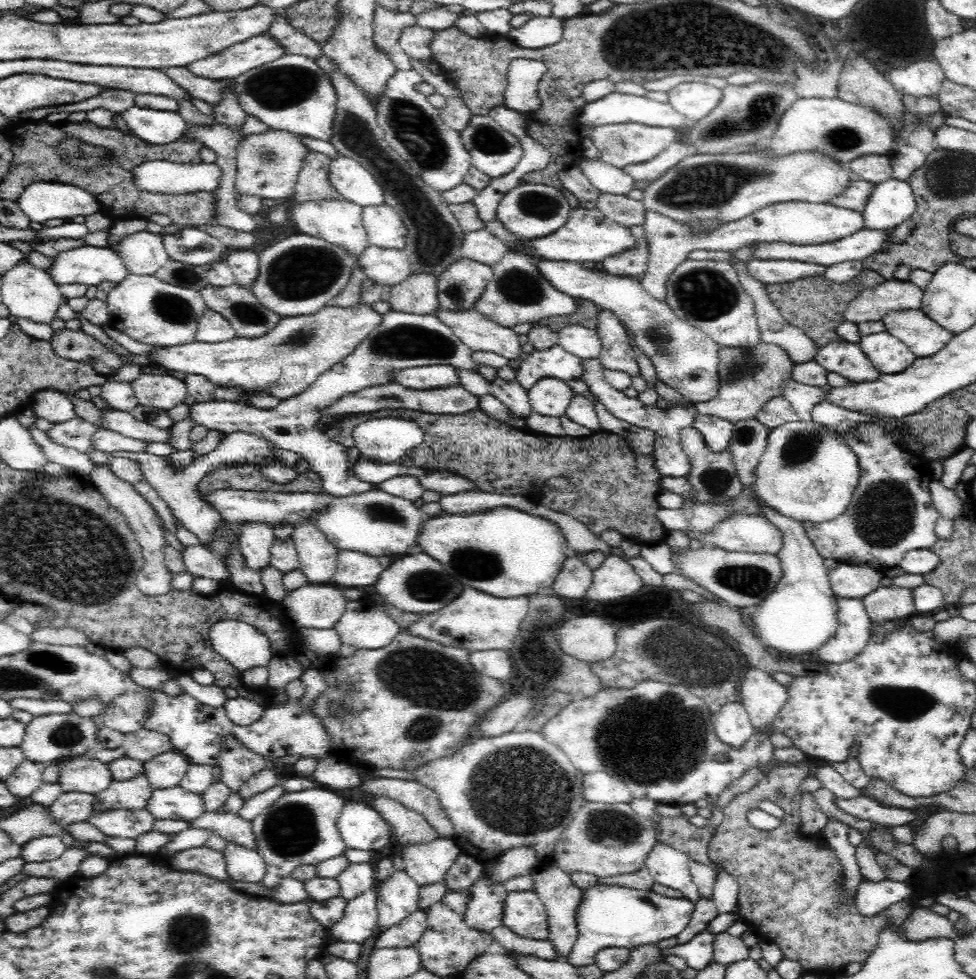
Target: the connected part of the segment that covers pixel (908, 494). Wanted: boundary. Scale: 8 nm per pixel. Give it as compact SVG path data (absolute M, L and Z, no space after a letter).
M859 422L842 437L858 457L861 475L850 505L842 516L822 524L804 523L804 529L820 556L825 560L835 559L838 563L848 565L866 565L884 572L899 565L906 552L931 550L939 540L935 528L940 520L940 513L936 511L929 492L929 485L933 481L930 465L913 452L900 448L884 434L876 422Z

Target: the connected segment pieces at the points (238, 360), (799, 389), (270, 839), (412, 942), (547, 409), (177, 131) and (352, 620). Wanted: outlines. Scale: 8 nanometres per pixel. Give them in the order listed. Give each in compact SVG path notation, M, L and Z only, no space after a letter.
M360 303L354 308L344 308L336 304L328 304L318 312L308 316L283 317L279 323L264 336L255 339L248 337L234 337L232 340L225 340L219 343L205 343L194 341L188 344L181 344L175 347L161 347L149 358L156 366L164 366L168 371L184 372L206 377L212 384L219 386L235 386L242 389L242 402L245 403L247 392L261 390L281 401L291 396L302 394L323 372L330 366L338 364L356 348L356 345L370 333L372 328L380 324L381 314L376 313L369 305Z
M790 378L786 380L786 384L782 384L780 395L790 403L799 420L806 422L811 419L810 412L813 406L826 401L827 387L808 386Z
M321 786L300 792L284 793L272 806L265 808L251 822L257 838L257 851L265 860L267 871L260 885L274 888L298 864L316 866L329 858L340 856L346 845L336 827L336 820L345 805L333 790Z
M418 909L398 924L383 929L376 938L372 950L404 948L418 945L427 925L427 913Z
M546 377L535 382L527 393L532 411L550 418L562 419L573 399L572 392L567 383Z
M131 106L122 113L130 130L144 143L164 145L182 137L187 122L178 112Z
M349 601L334 629L342 643L364 650L384 648L402 632L380 608L358 601Z

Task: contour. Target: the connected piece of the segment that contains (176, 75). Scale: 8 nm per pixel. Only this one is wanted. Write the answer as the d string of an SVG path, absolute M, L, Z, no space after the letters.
M161 67L156 70L166 74L196 100L203 100L214 107L214 104L218 104L218 100L222 98L223 84L221 82L196 76L185 67Z

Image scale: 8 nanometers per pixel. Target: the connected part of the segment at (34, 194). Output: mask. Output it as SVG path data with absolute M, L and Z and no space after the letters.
M34 182L15 201L33 226L38 226L52 218L57 221L69 221L74 216L88 216L101 211L100 203L92 193L73 184L60 182Z

